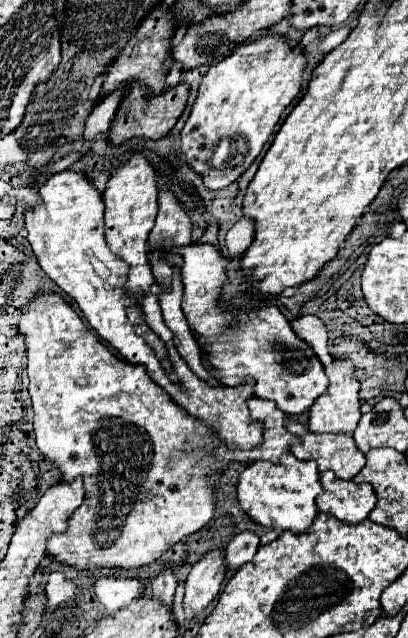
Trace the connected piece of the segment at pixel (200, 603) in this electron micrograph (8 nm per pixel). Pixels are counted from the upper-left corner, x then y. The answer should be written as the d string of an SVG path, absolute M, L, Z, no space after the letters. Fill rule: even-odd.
M214 548L208 554L202 556L200 562L196 562L186 578L186 596L184 606L192 608L196 614L204 610L220 592L220 584L226 576L226 564L224 564L224 550Z

